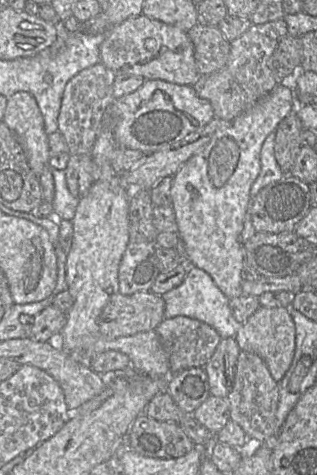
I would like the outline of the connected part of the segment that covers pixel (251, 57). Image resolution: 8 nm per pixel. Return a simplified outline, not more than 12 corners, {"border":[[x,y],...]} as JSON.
{"border":[[284,19],[230,42],[226,67],[193,88],[232,121],[277,87]]}

